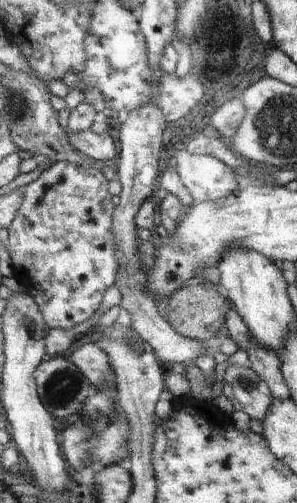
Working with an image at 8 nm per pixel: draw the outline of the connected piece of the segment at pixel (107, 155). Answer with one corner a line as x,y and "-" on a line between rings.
68,129
66,136
76,150
97,159
100,163
109,163
109,160
116,158
119,152
116,140
107,133
97,134
91,130
80,132

